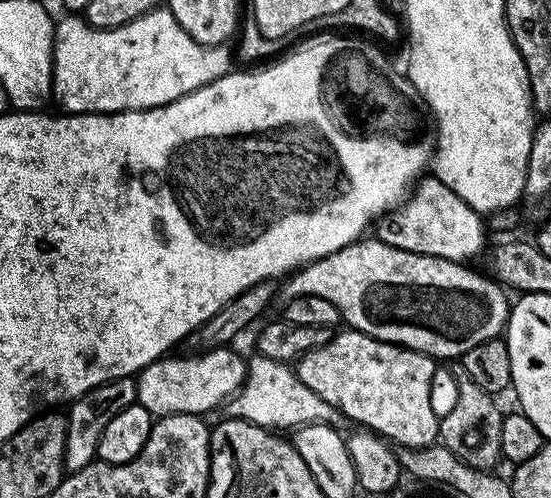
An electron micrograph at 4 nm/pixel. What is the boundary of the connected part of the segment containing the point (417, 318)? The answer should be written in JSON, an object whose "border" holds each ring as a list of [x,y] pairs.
{"border":[[[370,236],[314,262],[308,262],[297,272],[291,273],[279,285],[276,302],[279,307],[285,308],[292,299],[301,298],[303,294],[320,296],[323,300],[332,300],[332,304],[336,304],[342,314],[342,322],[347,327],[359,330],[361,334],[378,338],[381,342],[405,346],[407,350],[418,350],[435,360],[458,360],[464,352],[468,352],[468,348],[476,348],[476,344],[497,338],[505,331],[512,305],[511,299],[506,299],[507,291],[499,283],[485,273],[477,274],[470,268],[461,262],[404,252]]]}

